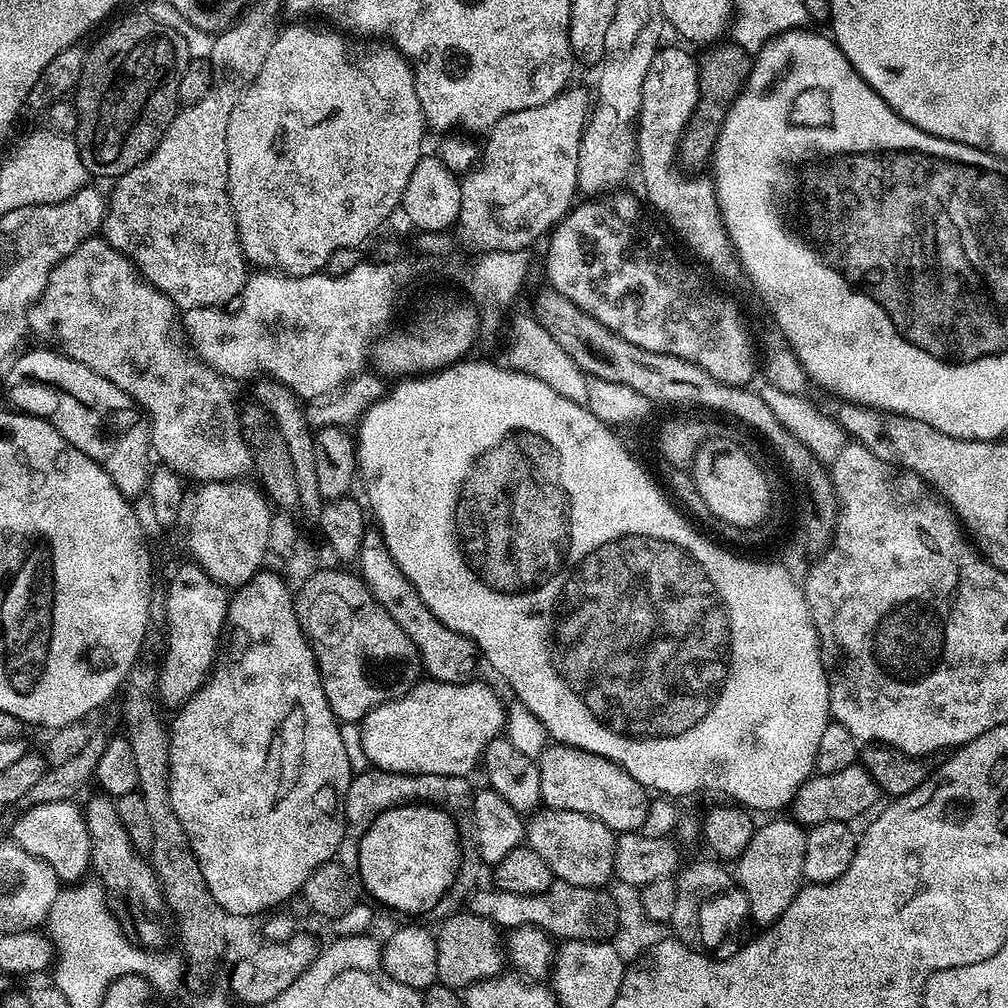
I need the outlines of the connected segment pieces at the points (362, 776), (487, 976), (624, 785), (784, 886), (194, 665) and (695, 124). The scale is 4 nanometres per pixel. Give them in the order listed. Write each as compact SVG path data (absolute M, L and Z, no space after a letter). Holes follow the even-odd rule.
M369 767L367 772L357 772L352 777L350 786L344 795L342 815L344 817L344 833L334 857L337 864L356 878L360 875L360 867L356 859L360 853L360 843L370 830L370 826L386 810L403 808L405 804L427 804L440 808L456 823L461 833L473 831L472 807L476 792L472 788L468 776L447 776L446 774L414 774L413 772L387 772L381 768Z
M461 910L456 915L443 921L439 925L440 932L435 933L436 949L438 950L438 974L437 981L451 988L463 990L476 984L479 980L491 980L493 976L501 975L505 971L506 964L506 944L500 941L501 929L493 924L491 920L475 916L473 912Z
M553 743L538 758L538 763L544 787L543 807L593 816L617 834L643 829L650 796L622 766L593 752L558 743Z
M772 818L769 824L761 823L759 827L757 827L756 833L750 838L750 842L746 846L746 850L742 850L742 854L739 856L737 860L734 861L734 876L738 881L738 886L742 891L746 894L746 898L748 899L748 915L750 917L751 923L760 924L759 926L767 926L769 924L773 924L775 920L777 920L780 915L786 910L786 906L790 906L790 902L794 902L794 898L796 897L797 892L800 891L802 887L802 881L804 880L804 859L806 858L806 832L801 825L797 824L795 819L787 818L788 820L776 820L780 818Z
M187 562L172 576L164 596L162 617L169 628L169 646L160 663L158 696L165 705L179 706L207 682L228 623L229 593L223 584L206 574L199 564Z
M735 42L721 43L713 47L712 52L698 64L698 79L700 81L700 97L696 109L687 127L684 128L682 141L683 155L688 155L694 163L698 164L708 156L713 155L716 139L720 137L720 128L724 124L730 106L744 89L744 84L750 78L753 57L746 50L742 50ZM721 47L721 48L720 48Z

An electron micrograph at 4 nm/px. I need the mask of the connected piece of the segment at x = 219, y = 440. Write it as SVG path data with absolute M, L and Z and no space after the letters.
M93 238L83 240L54 266L36 305L28 311L28 326L33 337L41 336L45 345L82 362L94 374L102 374L102 378L114 382L118 390L135 402L150 421L150 448L163 467L189 481L243 477L253 467L252 455L240 433L237 405L232 405L232 396L224 385L225 377L193 351L185 329L183 332L176 328L176 315L178 309L172 299L148 283L128 257L111 248L103 238Z

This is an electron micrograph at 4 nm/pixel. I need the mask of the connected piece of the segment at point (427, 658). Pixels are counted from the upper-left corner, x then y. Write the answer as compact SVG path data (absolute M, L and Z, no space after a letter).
M365 531L362 550L358 557L359 564L359 575L374 594L376 601L382 606L386 606L386 610L398 622L398 626L402 626L402 630L406 630L406 634L410 634L410 642L414 642L414 646L418 646L423 671L431 679L451 684L464 684L477 675L478 649L475 642L450 630L450 626L446 626L434 618L434 614L428 609L426 602L422 602L418 590L414 590L414 586L394 562L388 548L384 545L384 540L377 531Z

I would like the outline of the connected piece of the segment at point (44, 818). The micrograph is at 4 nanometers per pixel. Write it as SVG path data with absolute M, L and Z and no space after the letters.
M70 800L50 802L25 808L19 814L21 816L12 828L11 839L15 844L49 864L62 882L80 882L85 879L84 875L89 875L92 863L90 834L79 803Z

